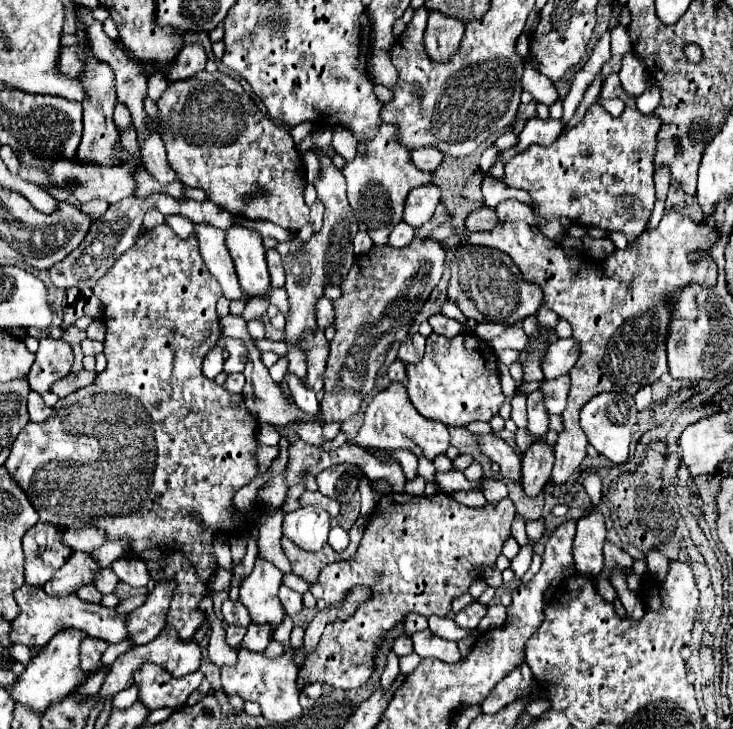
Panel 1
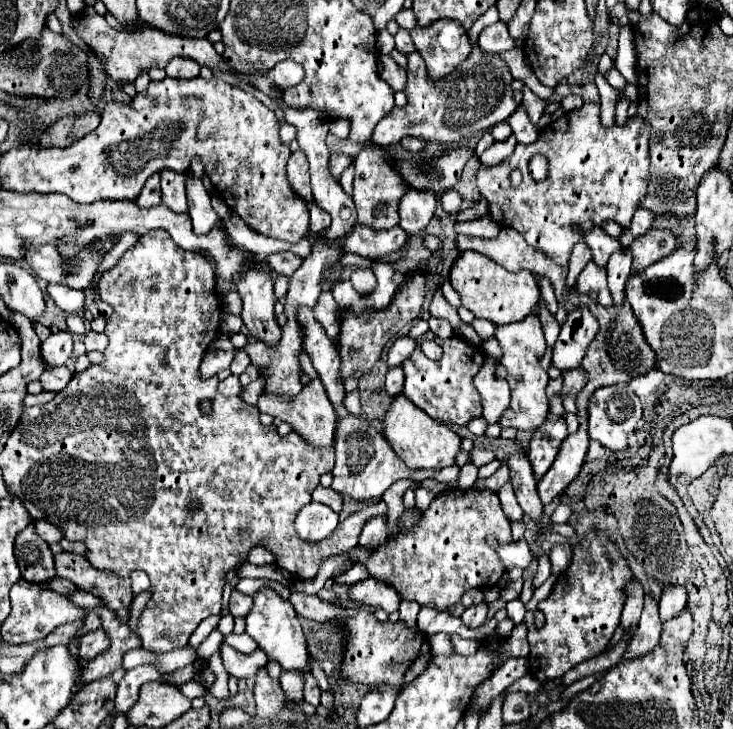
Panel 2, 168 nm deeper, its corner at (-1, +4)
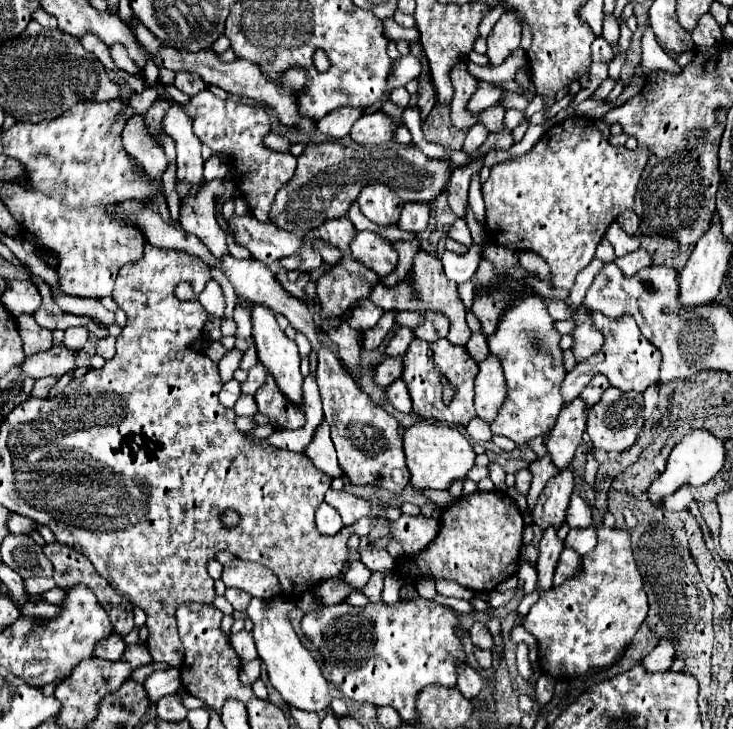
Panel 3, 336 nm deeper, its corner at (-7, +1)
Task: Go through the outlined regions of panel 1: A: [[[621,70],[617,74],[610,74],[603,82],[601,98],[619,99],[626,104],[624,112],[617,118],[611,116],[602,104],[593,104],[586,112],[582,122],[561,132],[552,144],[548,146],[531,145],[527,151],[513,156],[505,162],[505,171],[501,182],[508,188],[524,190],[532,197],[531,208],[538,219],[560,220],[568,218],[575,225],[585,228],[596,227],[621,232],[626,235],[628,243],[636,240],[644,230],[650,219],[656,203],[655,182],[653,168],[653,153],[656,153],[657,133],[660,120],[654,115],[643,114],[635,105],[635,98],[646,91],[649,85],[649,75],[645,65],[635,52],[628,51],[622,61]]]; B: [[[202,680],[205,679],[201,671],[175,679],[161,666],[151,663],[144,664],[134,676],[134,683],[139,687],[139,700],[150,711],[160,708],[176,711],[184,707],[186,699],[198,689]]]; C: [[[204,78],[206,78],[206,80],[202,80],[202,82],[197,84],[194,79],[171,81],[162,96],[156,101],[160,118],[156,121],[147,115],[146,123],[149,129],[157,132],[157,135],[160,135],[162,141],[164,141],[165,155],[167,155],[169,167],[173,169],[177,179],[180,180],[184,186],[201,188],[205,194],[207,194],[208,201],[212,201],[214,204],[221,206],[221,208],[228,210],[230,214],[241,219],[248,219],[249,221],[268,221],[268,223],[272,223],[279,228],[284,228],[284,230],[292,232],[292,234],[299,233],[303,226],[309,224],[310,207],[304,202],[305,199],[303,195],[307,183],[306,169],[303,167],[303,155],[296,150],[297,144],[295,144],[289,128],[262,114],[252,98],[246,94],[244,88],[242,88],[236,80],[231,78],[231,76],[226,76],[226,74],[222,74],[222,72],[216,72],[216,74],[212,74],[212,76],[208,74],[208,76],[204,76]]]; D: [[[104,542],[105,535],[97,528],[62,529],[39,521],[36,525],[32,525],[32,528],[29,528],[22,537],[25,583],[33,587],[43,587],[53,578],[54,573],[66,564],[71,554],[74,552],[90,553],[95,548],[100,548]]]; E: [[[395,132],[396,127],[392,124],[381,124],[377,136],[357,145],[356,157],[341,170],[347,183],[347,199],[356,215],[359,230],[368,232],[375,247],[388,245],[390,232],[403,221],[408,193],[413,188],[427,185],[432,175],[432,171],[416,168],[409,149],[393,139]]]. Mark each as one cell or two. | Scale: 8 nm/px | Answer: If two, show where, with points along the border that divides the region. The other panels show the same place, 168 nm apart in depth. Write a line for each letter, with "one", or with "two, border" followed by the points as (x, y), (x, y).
A: two, border (617, 73), (621, 88), (633, 99)
B: one
C: one
D: two, border (63, 529), (60, 533), (60, 542), (73, 552)
E: one

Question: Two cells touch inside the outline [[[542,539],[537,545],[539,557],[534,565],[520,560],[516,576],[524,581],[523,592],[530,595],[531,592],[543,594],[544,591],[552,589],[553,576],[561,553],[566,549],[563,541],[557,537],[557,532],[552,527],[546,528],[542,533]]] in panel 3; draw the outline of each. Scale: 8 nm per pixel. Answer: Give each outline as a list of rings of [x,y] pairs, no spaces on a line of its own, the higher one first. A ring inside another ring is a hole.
[[[552,527],[546,528],[542,535],[542,539],[537,545],[539,557],[537,557],[537,562],[534,564],[535,569],[537,569],[537,587],[535,587],[537,594],[543,594],[544,591],[554,587],[555,568],[562,551],[566,549],[566,545],[559,540],[557,532],[552,530]]]
[[[520,560],[516,576],[518,579],[522,579],[524,581],[523,592],[525,595],[530,595],[531,592],[535,592],[535,587],[537,587],[536,570],[537,569],[535,569],[534,565],[529,564],[529,562]]]

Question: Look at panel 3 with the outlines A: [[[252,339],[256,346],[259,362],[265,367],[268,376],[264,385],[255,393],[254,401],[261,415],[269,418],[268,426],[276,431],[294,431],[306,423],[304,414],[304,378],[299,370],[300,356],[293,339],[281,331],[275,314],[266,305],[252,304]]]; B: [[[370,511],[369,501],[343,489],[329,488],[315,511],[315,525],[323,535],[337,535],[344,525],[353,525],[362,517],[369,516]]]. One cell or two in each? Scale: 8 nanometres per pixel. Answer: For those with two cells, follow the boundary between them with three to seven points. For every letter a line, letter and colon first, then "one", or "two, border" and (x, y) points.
A: two, border (268, 375), (273, 379), (280, 392), (291, 403), (303, 410)
B: two, border (323, 501), (328, 502), (338, 512), (344, 524)

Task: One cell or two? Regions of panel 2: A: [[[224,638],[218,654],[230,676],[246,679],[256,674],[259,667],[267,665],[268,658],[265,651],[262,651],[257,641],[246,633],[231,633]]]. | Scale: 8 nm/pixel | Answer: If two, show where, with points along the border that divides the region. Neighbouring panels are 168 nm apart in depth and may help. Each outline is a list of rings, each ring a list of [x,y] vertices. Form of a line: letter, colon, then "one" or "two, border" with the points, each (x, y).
A: two, border (224, 642), (244, 653), (249, 653), (257, 647)

